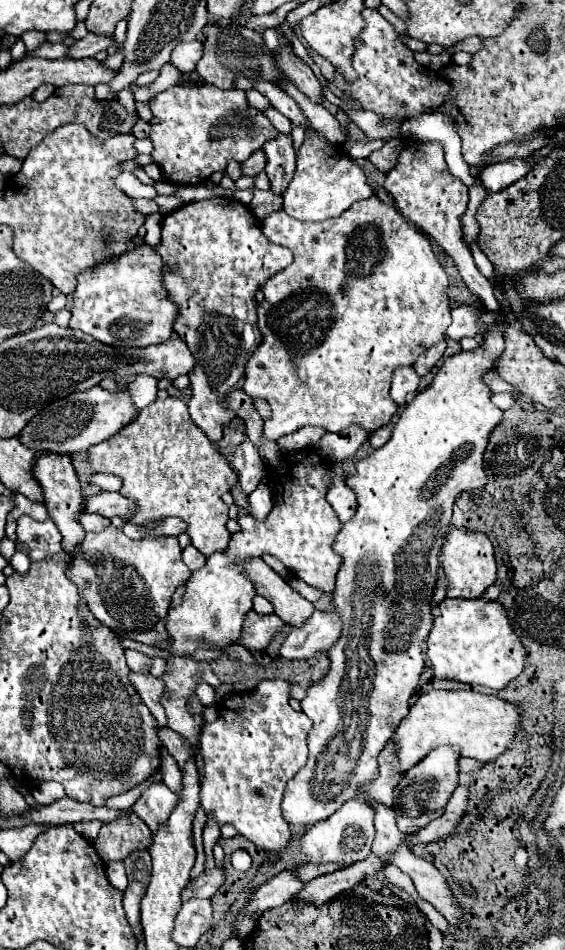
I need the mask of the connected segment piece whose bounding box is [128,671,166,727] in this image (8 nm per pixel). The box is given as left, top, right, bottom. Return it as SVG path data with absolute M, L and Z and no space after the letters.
M130 671L128 679L134 685L134 689L140 695L140 699L144 701L144 705L156 717L158 725L166 727L166 715L164 715L164 709L158 703L160 693L164 691L164 683L160 679L156 679L156 677L152 677L150 673L136 673L136 671Z

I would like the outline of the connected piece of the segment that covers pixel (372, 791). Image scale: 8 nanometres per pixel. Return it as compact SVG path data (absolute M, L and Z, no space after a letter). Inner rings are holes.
M388 741L386 749L380 753L380 777L376 781L368 783L368 787L364 787L364 791L368 795L372 795L372 799L380 799L380 803L392 807L394 787L398 785L398 779L402 775L392 775L392 763L388 763L388 759L392 759L392 741Z

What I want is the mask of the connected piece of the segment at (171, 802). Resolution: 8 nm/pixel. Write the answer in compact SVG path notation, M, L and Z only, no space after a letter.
M160 781L148 785L142 791L132 811L156 833L156 827L164 823L164 819L168 819L174 805L176 805L176 795Z

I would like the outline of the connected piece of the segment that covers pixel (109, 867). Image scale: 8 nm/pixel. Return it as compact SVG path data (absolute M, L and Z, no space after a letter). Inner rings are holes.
M110 861L110 863L106 863L106 875L108 875L108 881L116 887L116 889L120 889L120 891L124 891L126 889L126 873L124 873L124 865L122 865L122 861Z

